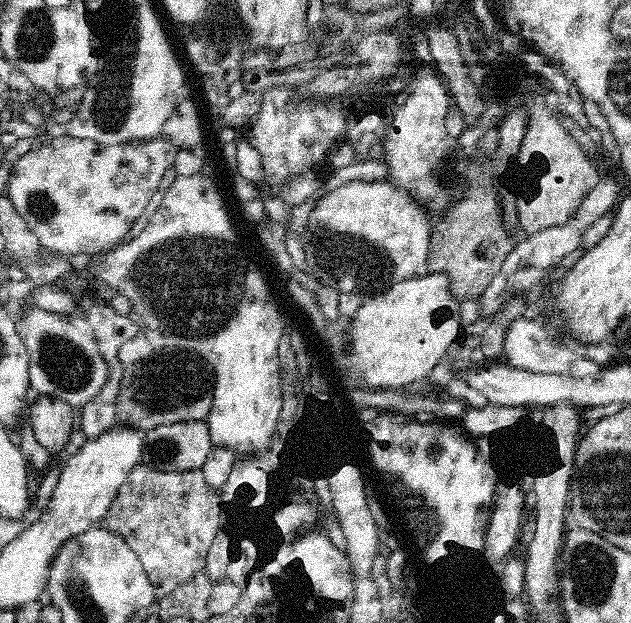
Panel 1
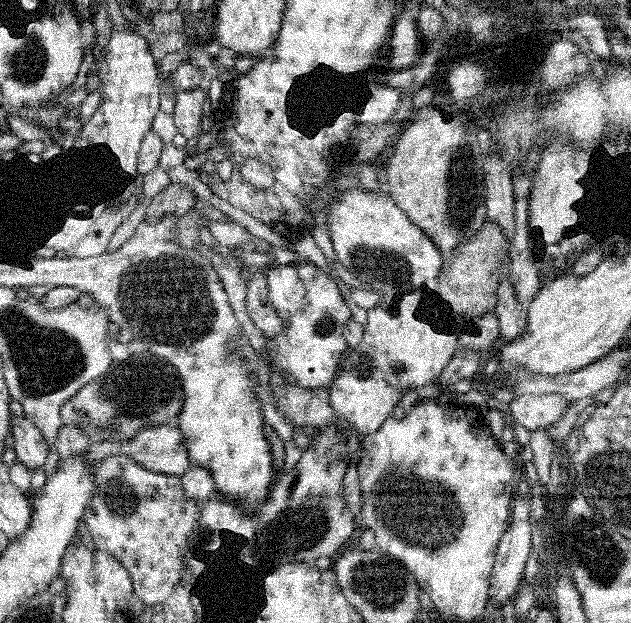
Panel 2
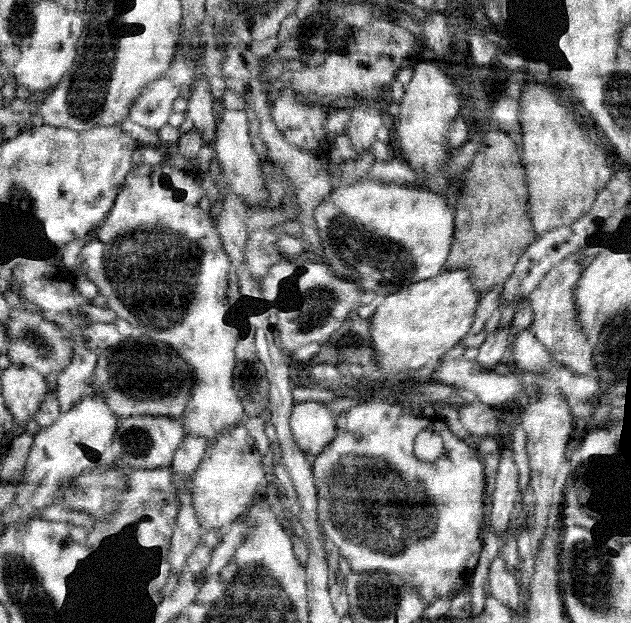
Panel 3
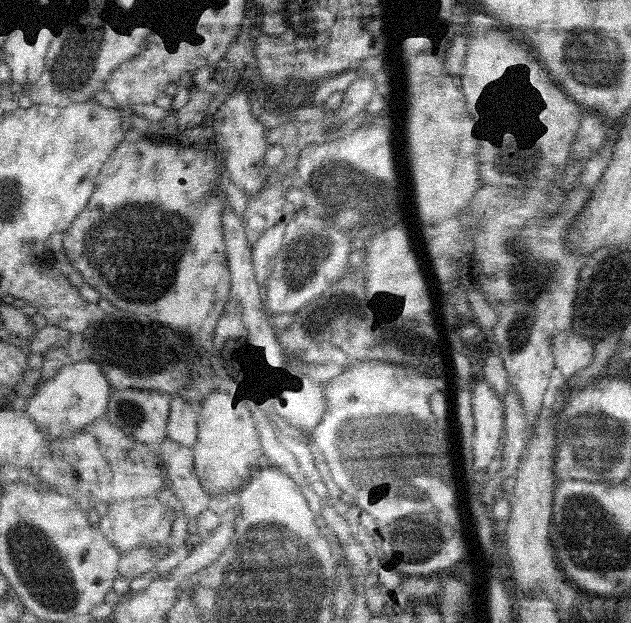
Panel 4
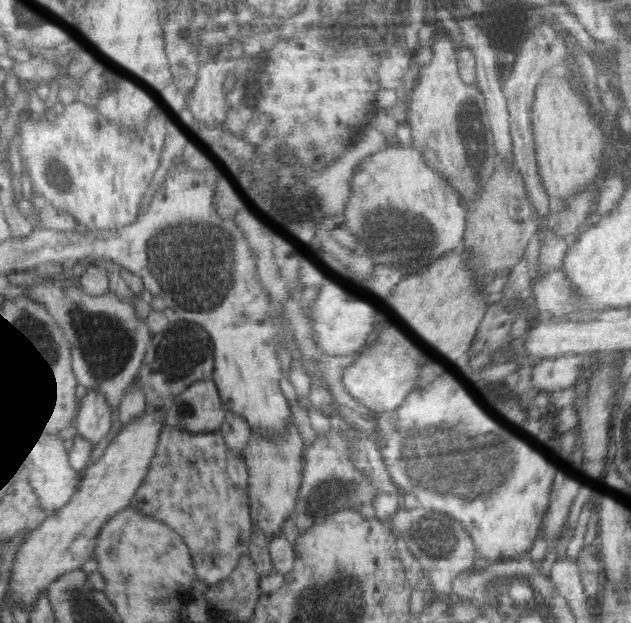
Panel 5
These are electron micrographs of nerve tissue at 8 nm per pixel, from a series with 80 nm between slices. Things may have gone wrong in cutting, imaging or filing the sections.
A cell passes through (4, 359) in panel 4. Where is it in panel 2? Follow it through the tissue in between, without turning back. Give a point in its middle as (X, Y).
(31, 446)

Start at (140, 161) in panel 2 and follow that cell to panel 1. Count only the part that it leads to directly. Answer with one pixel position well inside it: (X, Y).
(186, 129)

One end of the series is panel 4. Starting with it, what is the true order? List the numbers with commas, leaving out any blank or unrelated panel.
4, 3, 1, 5, 2

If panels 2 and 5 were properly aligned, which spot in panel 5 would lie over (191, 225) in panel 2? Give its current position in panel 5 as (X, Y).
(216, 190)

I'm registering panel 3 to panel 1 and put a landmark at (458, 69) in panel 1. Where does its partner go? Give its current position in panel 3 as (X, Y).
(457, 68)

